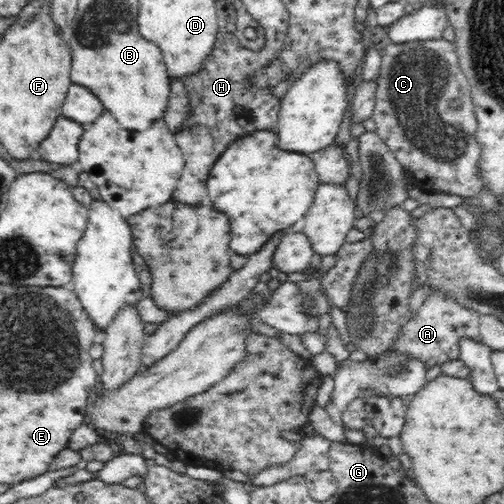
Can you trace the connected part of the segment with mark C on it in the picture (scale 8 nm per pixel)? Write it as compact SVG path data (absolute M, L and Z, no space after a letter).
M443 38L415 41L412 43L390 43L381 52L380 75L375 90L376 100L372 119L376 123L375 132L388 144L399 162L410 174L418 174L416 185L423 190L436 188L436 193L470 197L479 195L481 183L477 176L477 160L481 148L476 140L478 127L469 82L458 64L459 56L455 45Z

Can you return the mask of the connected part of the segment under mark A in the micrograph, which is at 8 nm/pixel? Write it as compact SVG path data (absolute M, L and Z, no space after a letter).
M432 294L426 298L418 312L401 326L400 338L393 340L390 350L402 352L408 359L421 360L428 370L440 362L450 363L452 360L459 360L462 340L483 342L479 335L479 318L480 314L464 308L455 300L445 300L441 294Z

